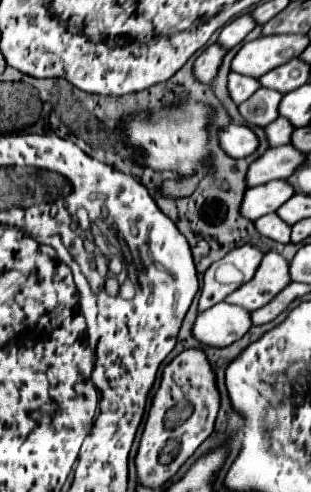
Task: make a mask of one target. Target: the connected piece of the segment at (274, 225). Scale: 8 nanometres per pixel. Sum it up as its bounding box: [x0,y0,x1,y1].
[254,214,290,244]

